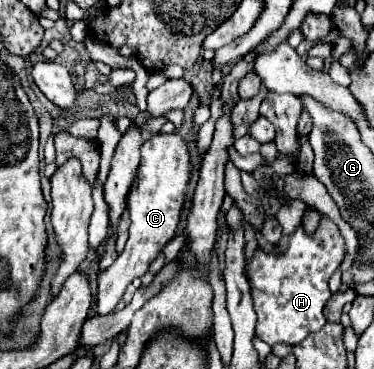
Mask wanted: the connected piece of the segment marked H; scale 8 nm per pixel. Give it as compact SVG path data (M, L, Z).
M322 214L322 226L318 226L314 234L306 234L300 224L294 234L278 240L276 250L276 254L266 254L262 248L256 248L254 256L246 258L244 266L258 314L258 336L270 346L280 342L298 344L326 324L322 310L332 296L328 280L342 262L344 238L338 226Z

